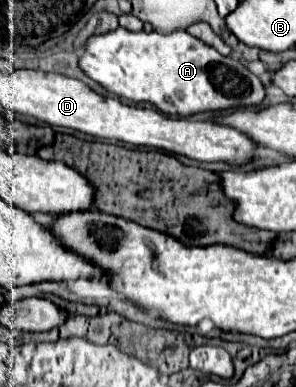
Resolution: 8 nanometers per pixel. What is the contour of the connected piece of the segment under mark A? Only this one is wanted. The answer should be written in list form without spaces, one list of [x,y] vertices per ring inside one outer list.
[[[118,27],[112,33],[94,35],[86,43],[80,67],[90,79],[98,81],[106,91],[122,99],[130,99],[134,103],[150,101],[162,113],[180,117],[254,107],[266,97],[262,81],[248,67],[242,67],[242,63],[232,57],[220,55],[214,47],[208,47],[186,31],[162,35],[156,31],[132,33]]]

